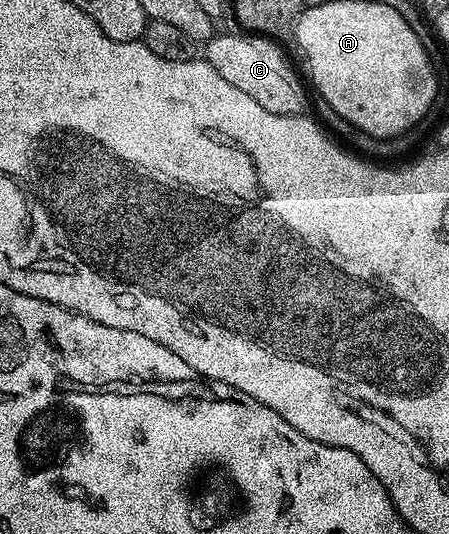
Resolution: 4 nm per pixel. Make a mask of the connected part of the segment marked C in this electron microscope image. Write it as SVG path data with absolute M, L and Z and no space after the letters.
M215 34L205 44L205 47L207 46L206 55L204 54L205 62L210 63L212 69L216 69L216 73L220 73L224 81L228 81L228 85L236 85L236 89L248 93L248 97L252 97L256 105L264 105L268 113L303 114L307 110L305 108L307 84L304 79L302 84L301 77L294 72L293 65L286 60L286 55L282 52L285 50L279 44L263 39L260 35L241 34Z

